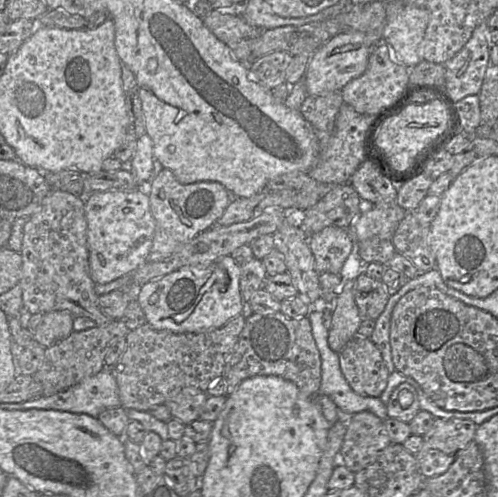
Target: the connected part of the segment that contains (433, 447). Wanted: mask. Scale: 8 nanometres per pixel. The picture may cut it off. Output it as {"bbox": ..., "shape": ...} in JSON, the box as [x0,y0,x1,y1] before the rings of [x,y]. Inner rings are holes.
{"bbox":[415,418,477,479],"shape":[[[435,418],[431,428],[422,436],[422,446],[415,455],[424,479],[446,472],[459,452],[474,441],[477,426],[470,419]]]}

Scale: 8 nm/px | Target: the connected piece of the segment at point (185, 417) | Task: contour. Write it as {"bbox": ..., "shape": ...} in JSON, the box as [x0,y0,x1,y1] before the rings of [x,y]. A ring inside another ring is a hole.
{"bbox":[165,386,208,425],"shape":[[[189,386],[182,388],[175,397],[169,398],[165,405],[171,412],[172,419],[187,425],[199,419],[208,395],[200,389]]]}

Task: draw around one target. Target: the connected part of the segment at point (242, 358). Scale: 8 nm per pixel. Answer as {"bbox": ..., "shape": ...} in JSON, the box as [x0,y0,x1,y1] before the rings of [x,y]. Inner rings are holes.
{"bbox":[223,311,321,398],"shape":[[[278,311],[268,314],[253,312],[245,319],[235,350],[223,372],[226,396],[230,395],[243,380],[259,375],[275,375],[289,380],[306,397],[314,398],[319,394],[321,358],[308,317],[288,318]]]}

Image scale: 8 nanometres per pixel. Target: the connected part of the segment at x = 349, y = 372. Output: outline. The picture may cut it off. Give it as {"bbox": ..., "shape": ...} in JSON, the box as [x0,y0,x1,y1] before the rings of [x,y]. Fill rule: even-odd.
{"bbox":[339,335,390,398],"shape":[[[355,335],[339,352],[339,364],[343,376],[355,393],[380,398],[390,372],[380,350],[370,338]]]}

